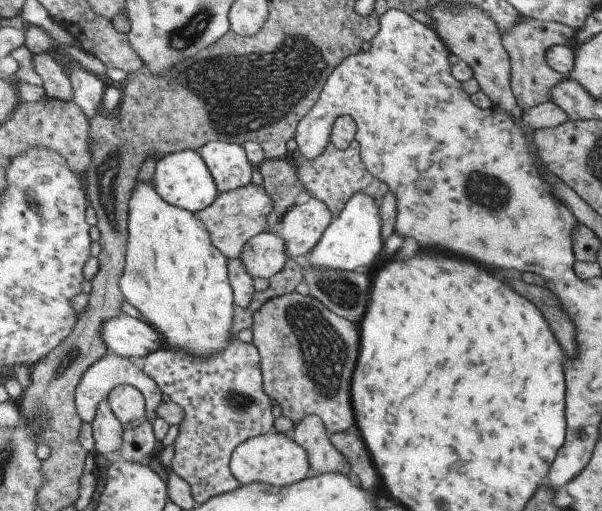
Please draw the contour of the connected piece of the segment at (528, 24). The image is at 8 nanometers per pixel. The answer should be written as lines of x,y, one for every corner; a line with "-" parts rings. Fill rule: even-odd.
523,17
510,32
503,35
503,43
511,57
514,95
517,95
518,103
524,111
541,103
550,102
553,87
565,82
567,77
552,69
547,61
547,54
551,47
560,44
574,46
575,32
574,28
560,22
543,22

